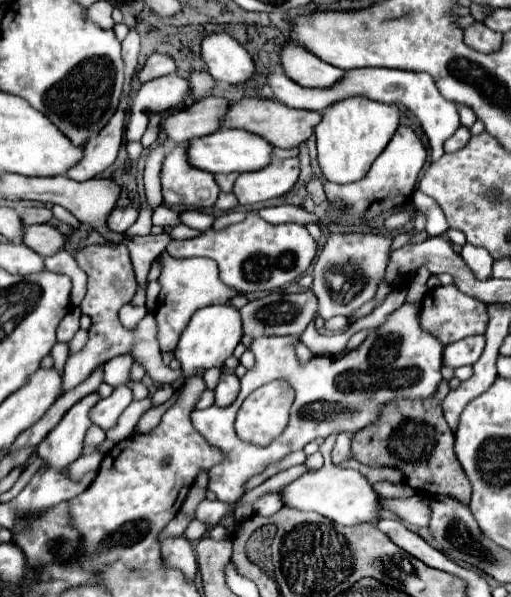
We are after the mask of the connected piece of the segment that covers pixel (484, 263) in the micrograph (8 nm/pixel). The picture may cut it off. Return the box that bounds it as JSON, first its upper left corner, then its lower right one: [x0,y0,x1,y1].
[459,243,495,279]

